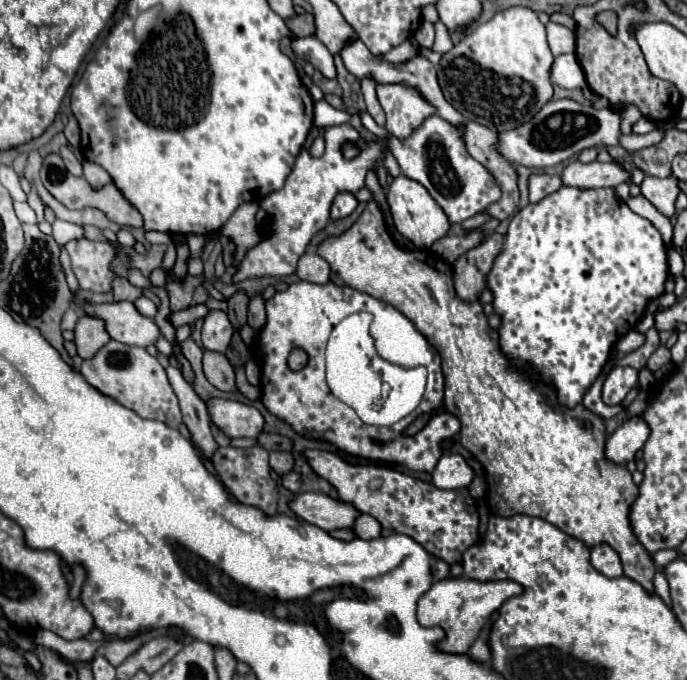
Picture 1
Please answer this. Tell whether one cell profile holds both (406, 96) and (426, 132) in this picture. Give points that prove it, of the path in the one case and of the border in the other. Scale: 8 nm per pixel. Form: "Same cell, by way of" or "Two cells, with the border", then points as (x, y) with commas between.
Two cells, with the border (385, 127), (396, 138), (408, 138), (428, 116), (437, 113)

